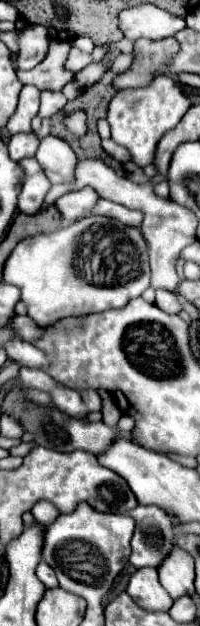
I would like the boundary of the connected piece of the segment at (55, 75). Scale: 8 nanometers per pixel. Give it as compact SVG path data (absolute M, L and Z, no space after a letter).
M52 42L48 56L34 70L18 70L18 78L22 84L34 84L38 90L62 90L68 82L74 80L74 72L68 70L66 58L70 52L68 42Z

